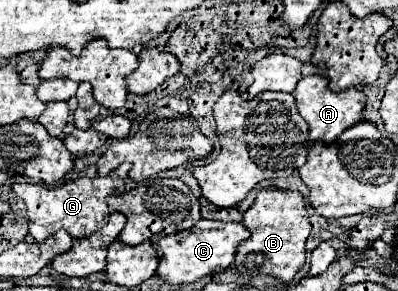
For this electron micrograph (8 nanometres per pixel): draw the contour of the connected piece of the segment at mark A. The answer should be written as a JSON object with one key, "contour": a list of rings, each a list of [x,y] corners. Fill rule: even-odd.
{"contour":[[[306,76],[298,82],[294,90],[296,106],[300,116],[306,120],[310,126],[310,138],[312,140],[322,140],[322,142],[334,142],[344,130],[354,126],[356,122],[362,120],[362,110],[366,106],[366,94],[356,88],[348,88],[342,92],[332,92],[328,88],[328,78],[326,76]]]}

